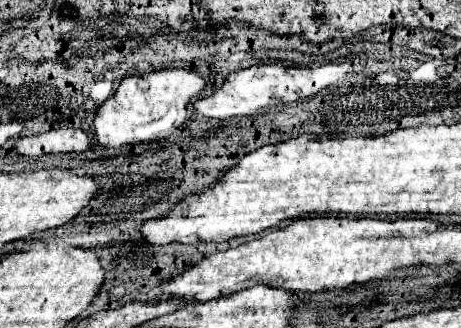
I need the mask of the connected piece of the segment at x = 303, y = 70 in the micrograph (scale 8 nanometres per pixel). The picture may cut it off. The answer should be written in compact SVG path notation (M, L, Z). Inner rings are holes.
M278 63L276 65L254 65L254 67L240 69L240 71L232 73L226 79L226 85L222 85L210 97L196 101L194 107L204 117L214 117L220 121L226 121L232 117L248 117L248 115L258 113L260 109L274 109L274 107L284 105L284 103L312 97L318 91L322 91L324 87L342 79L342 75L346 75L344 63L334 63L334 65L326 63L326 65L314 67L314 69L310 69L310 67L288 67L288 65L278 65ZM332 67L334 67L334 75L332 75Z

